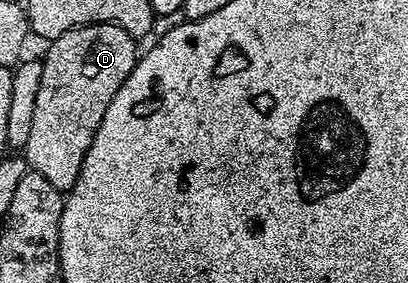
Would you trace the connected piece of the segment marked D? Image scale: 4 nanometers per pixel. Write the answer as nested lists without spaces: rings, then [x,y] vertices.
[[[89,23],[86,27],[76,27],[63,33],[48,44],[49,52],[43,55],[43,81],[39,81],[39,97],[35,97],[35,118],[31,121],[31,134],[27,136],[27,145],[23,154],[29,163],[29,169],[39,173],[46,181],[51,181],[55,189],[67,193],[83,169],[83,157],[95,141],[99,121],[111,105],[111,97],[119,93],[119,85],[127,81],[131,69],[135,69],[139,58],[138,40],[114,23]]]

